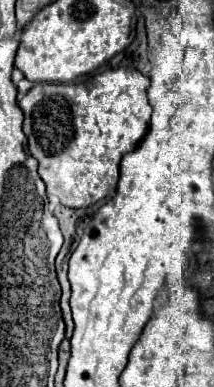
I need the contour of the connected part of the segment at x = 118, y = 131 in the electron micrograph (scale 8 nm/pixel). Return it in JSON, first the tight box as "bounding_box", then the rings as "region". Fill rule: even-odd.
{"bounding_box":[19,68,151,208],"region":[[[109,68],[101,73],[87,78],[87,80],[81,80],[81,82],[71,82],[71,84],[35,84],[19,102],[23,114],[25,114],[25,122],[23,122],[23,132],[29,140],[29,152],[31,156],[39,162],[39,176],[43,178],[45,186],[47,186],[47,194],[55,194],[63,206],[67,208],[87,208],[111,194],[115,194],[117,190],[117,182],[119,182],[119,164],[121,164],[121,158],[125,152],[133,150],[141,138],[145,136],[147,132],[147,126],[149,126],[149,118],[151,118],[151,106],[147,102],[147,88],[149,88],[149,78],[143,76],[141,72],[133,68]]]}

